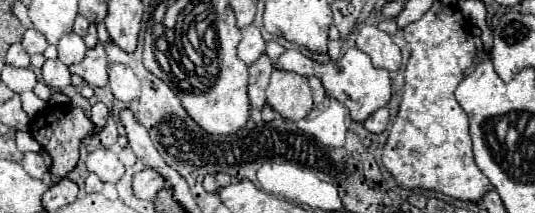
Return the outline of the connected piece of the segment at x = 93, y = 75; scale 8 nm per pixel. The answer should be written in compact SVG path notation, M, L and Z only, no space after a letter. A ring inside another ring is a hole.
M99 44L93 50L87 50L83 62L69 68L71 74L79 74L89 86L105 86L107 84L107 56L105 48Z

